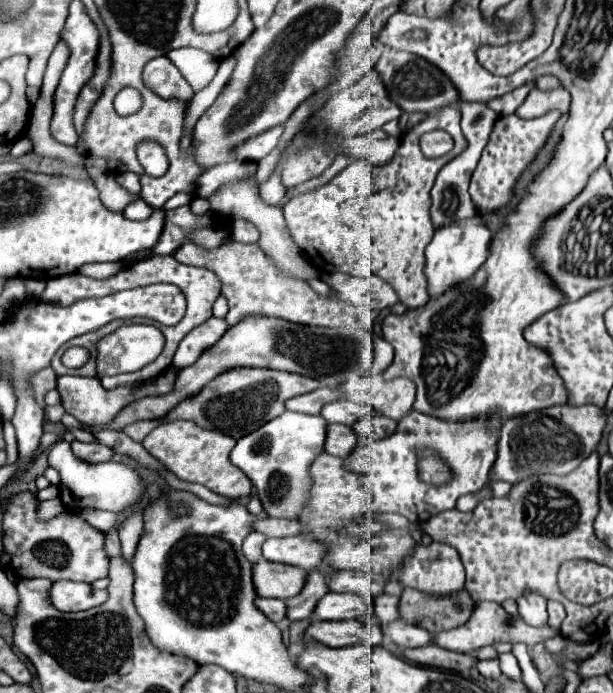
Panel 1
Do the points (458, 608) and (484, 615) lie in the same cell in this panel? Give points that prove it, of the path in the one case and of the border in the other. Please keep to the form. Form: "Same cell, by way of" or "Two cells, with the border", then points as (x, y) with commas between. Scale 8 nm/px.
Two cells, with the border (434, 635), (442, 631), (449, 631), (456, 629), (456, 627), (464, 626), (471, 619), (472, 613), (479, 602)

